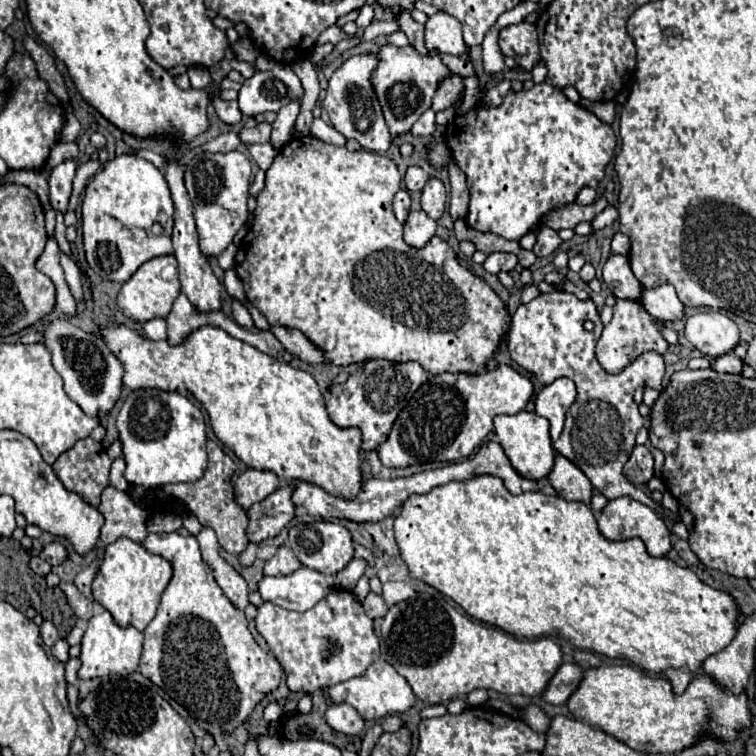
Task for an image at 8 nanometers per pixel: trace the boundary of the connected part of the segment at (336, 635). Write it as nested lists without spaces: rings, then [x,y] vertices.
[[[348,590],[330,592],[306,612],[292,612],[272,602],[264,602],[258,608],[256,628],[268,642],[270,652],[282,664],[290,692],[312,694],[318,688],[330,688],[348,678],[362,676],[380,656],[374,624]]]

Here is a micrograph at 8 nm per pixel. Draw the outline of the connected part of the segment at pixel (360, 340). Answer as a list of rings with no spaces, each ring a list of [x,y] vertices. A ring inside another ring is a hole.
[[[314,136],[292,138],[286,146],[282,146],[272,166],[266,170],[264,190],[256,198],[258,204],[254,210],[254,222],[236,254],[236,274],[244,284],[246,298],[266,316],[270,326],[286,326],[300,330],[316,348],[324,352],[324,358],[336,366],[384,358],[392,362],[408,362],[408,360],[420,362],[420,366],[430,374],[476,372],[492,358],[492,354],[498,350],[502,334],[506,334],[508,330],[508,314],[504,310],[504,304],[488,284],[484,284],[468,268],[458,264],[454,250],[442,238],[434,236],[424,248],[412,248],[402,240],[402,224],[392,214],[392,198],[398,190],[400,190],[400,174],[390,158],[366,150],[350,152],[344,146],[326,144],[322,140],[316,140]]]

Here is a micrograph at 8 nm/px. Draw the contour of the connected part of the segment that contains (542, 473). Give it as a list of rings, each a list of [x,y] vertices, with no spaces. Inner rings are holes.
[[[518,412],[518,414],[504,414],[494,418],[494,432],[498,436],[500,446],[504,448],[506,456],[510,458],[516,472],[528,480],[542,480],[554,466],[554,448],[548,434],[548,420],[538,416],[536,412]]]

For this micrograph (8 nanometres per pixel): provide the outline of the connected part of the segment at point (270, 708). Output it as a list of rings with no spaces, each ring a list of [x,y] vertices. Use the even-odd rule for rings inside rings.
[[[270,702],[270,704],[266,706],[266,710],[264,710],[263,719],[266,720],[266,722],[274,722],[274,720],[278,720],[282,714],[284,714],[282,706],[280,706],[278,702]]]

